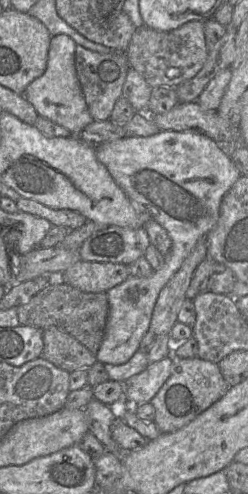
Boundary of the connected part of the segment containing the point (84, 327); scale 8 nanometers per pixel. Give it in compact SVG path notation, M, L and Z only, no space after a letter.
M55 278L50 285L38 292L27 303L17 307L17 316L21 325L42 330L55 326L73 336L94 355L101 346L108 313L109 304L106 292L83 292Z

